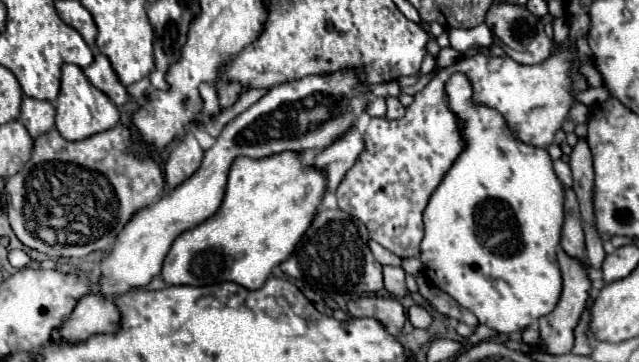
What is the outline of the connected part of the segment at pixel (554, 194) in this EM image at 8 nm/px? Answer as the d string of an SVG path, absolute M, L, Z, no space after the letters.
M454 73L448 83L446 83L446 99L448 99L448 107L450 111L454 111L458 125L460 125L460 135L464 139L464 151L462 155L458 155L458 159L452 163L450 171L444 175L442 183L434 189L434 193L430 195L430 201L424 209L424 239L420 245L420 259L424 263L424 275L442 291L446 291L450 297L454 297L464 309L472 311L480 325L486 325L498 333L510 335L516 331L526 329L528 325L532 325L532 321L536 321L542 315L548 315L562 293L562 277L560 277L560 267L556 261L556 247L560 243L560 235L562 235L562 219L564 219L564 185L560 183L560 179L556 177L554 169L552 169L552 159L548 155L546 149L534 147L530 143L520 141L508 127L508 123L504 121L504 117L494 111L492 107L486 107L484 103L476 103L472 97L472 83L468 81L468 77L464 73Z

